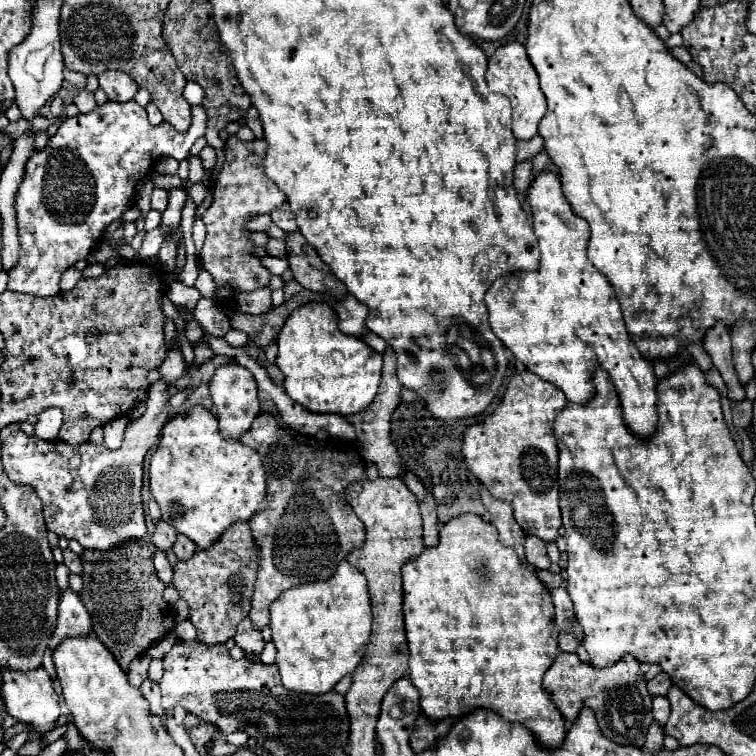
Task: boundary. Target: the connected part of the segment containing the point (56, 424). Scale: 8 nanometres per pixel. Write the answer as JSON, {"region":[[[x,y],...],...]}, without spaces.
{"region":[[[51,408],[47,412],[41,412],[37,418],[39,418],[39,422],[35,424],[35,436],[41,440],[55,440],[59,436],[61,418],[63,418],[59,408]]]}

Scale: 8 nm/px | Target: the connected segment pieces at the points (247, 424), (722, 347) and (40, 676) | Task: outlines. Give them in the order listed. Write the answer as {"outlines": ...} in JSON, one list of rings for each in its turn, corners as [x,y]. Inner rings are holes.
{"outlines":[[[[225,364],[219,366],[215,376],[211,378],[211,398],[215,404],[215,412],[217,412],[217,420],[219,420],[219,430],[223,438],[231,438],[231,440],[239,440],[245,432],[249,432],[253,420],[257,418],[257,414],[261,412],[261,404],[257,398],[257,382],[253,378],[253,374],[243,368],[241,364]]],[[[715,322],[713,328],[707,330],[707,334],[703,336],[703,348],[707,350],[707,354],[711,356],[715,368],[721,372],[727,388],[729,388],[729,398],[731,400],[743,400],[745,398],[745,390],[739,384],[737,376],[735,376],[735,368],[731,362],[731,340],[729,340],[729,330],[727,326],[723,326],[723,322]]],[[[37,666],[37,668],[27,670],[27,672],[3,668],[1,680],[3,680],[1,696],[3,696],[5,706],[13,718],[17,718],[19,722],[33,724],[33,730],[37,730],[39,734],[53,730],[53,724],[59,718],[59,696],[55,694],[53,682],[43,666]]]]}

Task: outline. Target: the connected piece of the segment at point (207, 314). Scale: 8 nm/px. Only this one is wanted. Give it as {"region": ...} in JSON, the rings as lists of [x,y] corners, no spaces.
{"region":[[[201,298],[193,310],[193,316],[201,324],[201,328],[221,338],[231,328],[229,318],[223,314],[223,310],[219,310],[219,304],[215,304],[213,298]]]}

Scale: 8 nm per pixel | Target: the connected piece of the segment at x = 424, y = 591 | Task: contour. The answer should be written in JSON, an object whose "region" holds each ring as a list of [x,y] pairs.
{"region":[[[461,514],[461,516],[451,518],[447,524],[441,524],[439,526],[439,544],[423,548],[423,552],[419,556],[415,556],[413,560],[409,560],[403,566],[403,594],[405,594],[403,596],[405,632],[407,632],[409,652],[411,652],[411,656],[409,656],[409,670],[411,670],[409,678],[421,694],[421,710],[425,712],[425,716],[429,716],[429,720],[439,720],[439,718],[447,718],[447,716],[463,716],[463,714],[467,714],[467,710],[481,706],[481,708],[493,710],[495,714],[499,714],[499,716],[503,716],[511,722],[519,722],[519,724],[527,726],[535,734],[535,738],[541,744],[545,744],[545,748],[557,748],[559,742],[563,742],[563,738],[565,738],[565,718],[541,686],[545,670],[553,664],[555,656],[559,654],[559,646],[557,646],[559,630],[555,626],[555,610],[553,610],[549,590],[535,574],[527,572],[521,566],[513,548],[503,546],[499,542],[495,528],[487,520],[483,520],[477,514]]]}

